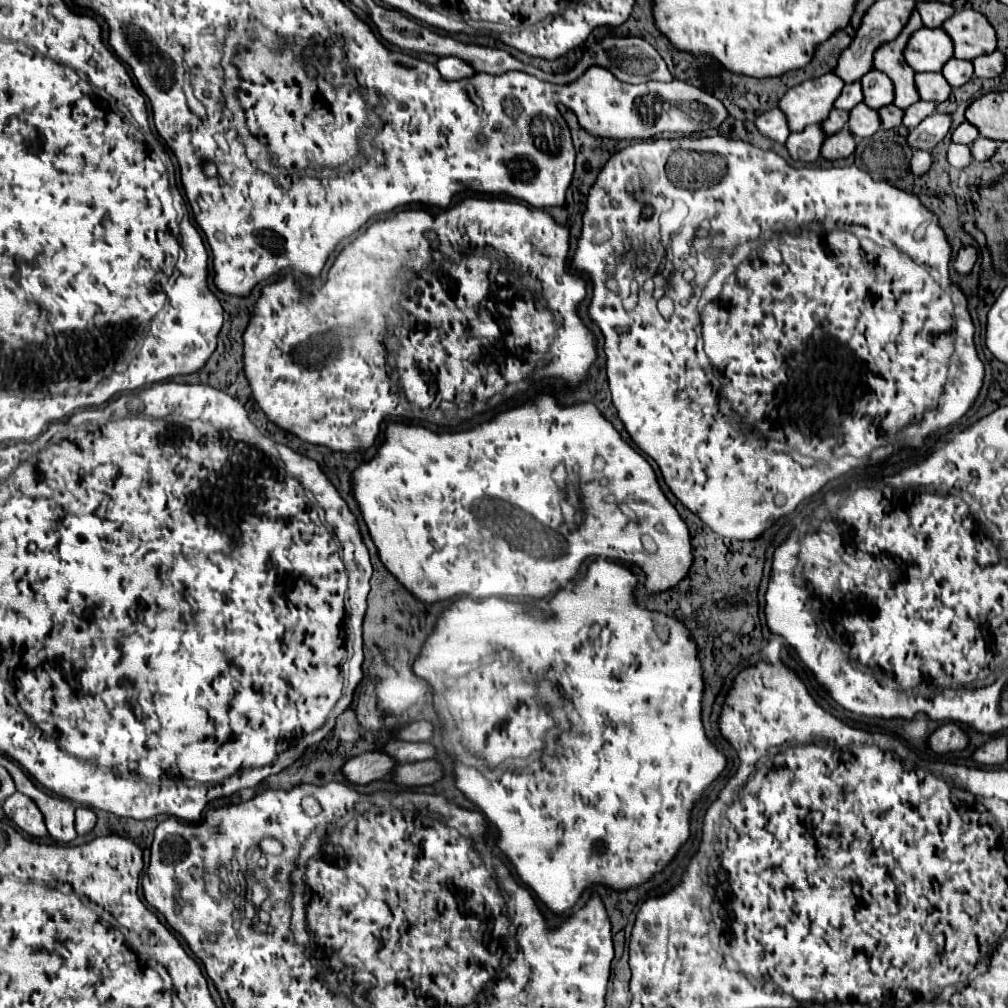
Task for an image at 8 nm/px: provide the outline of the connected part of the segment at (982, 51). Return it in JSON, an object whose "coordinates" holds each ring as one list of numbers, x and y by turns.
{"coordinates":[[957,11,941,27,953,41,955,59,973,61,975,57,993,53,997,49,995,29,977,11]]}

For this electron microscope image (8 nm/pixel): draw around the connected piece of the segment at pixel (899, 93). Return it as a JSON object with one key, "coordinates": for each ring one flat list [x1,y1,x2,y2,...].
{"coordinates":[[917,11,911,13,907,25,897,35,897,39,883,43,873,55,873,69,885,73,893,81,893,105,899,109,907,109,907,105,919,101,919,93,915,93,913,75,915,71,903,61,903,45,909,41,911,33,921,27,921,17]]}

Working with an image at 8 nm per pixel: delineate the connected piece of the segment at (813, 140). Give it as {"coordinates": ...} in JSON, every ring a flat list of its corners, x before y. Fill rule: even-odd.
{"coordinates":[[807,125,807,129,799,133,791,133,785,147,793,161,801,163,813,163,819,159,819,149,823,145,825,133,819,129,819,125]]}

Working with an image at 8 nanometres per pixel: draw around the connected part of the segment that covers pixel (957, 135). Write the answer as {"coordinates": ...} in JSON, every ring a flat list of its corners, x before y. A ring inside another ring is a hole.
{"coordinates":[[963,121,963,123,951,133,951,141,953,141,953,143,971,145,971,141,975,141,975,137,979,137,979,131,977,131,971,123,967,123,967,121]]}

